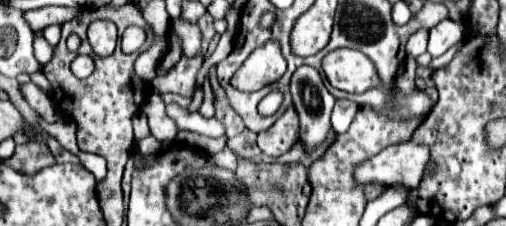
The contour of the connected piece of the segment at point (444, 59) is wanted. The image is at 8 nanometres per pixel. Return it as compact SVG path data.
M458 42L456 45L451 47L446 53L444 53L444 55L441 55L437 58L433 58L431 60L430 67L433 70L437 70L448 65L448 63L453 59L455 53L457 52L461 44L462 42Z

